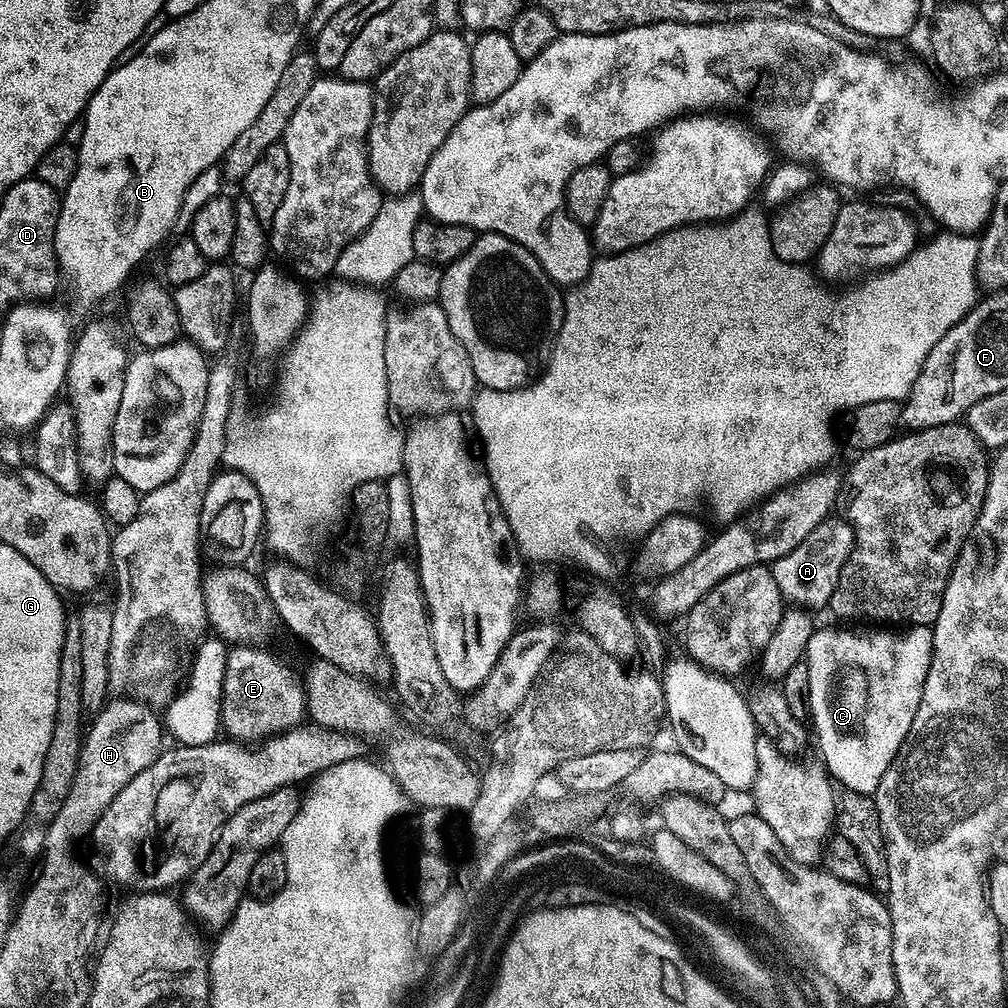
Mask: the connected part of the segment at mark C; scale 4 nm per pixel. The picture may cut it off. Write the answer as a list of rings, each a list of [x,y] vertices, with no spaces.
[[[912,626],[903,636],[900,630],[851,632],[848,629],[851,627],[836,627],[840,628],[817,627],[808,643],[806,661],[810,672],[808,712],[812,716],[811,727],[814,738],[816,734],[816,744],[820,747],[819,759],[829,777],[841,789],[872,794],[882,774],[895,765],[900,747],[911,731],[914,714],[918,714],[923,684],[932,661],[932,630],[928,626]]]

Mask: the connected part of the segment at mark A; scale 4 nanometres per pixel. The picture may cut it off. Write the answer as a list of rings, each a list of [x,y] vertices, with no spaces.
[[[834,519],[822,521],[794,550],[770,564],[774,582],[778,582],[778,590],[784,595],[785,601],[809,610],[827,609],[834,586],[838,586],[838,578],[850,558],[852,547],[856,545],[856,531],[847,519]]]

